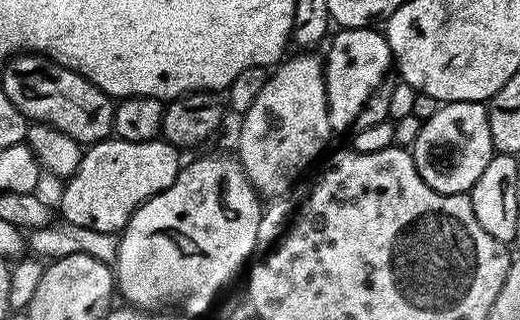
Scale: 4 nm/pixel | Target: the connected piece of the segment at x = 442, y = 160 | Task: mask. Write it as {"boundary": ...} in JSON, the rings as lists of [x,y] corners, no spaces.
{"boundary":[[[447,102],[439,105],[436,116],[423,121],[420,136],[416,136],[412,149],[418,174],[428,188],[441,194],[469,192],[496,153],[488,128],[487,103]]]}

